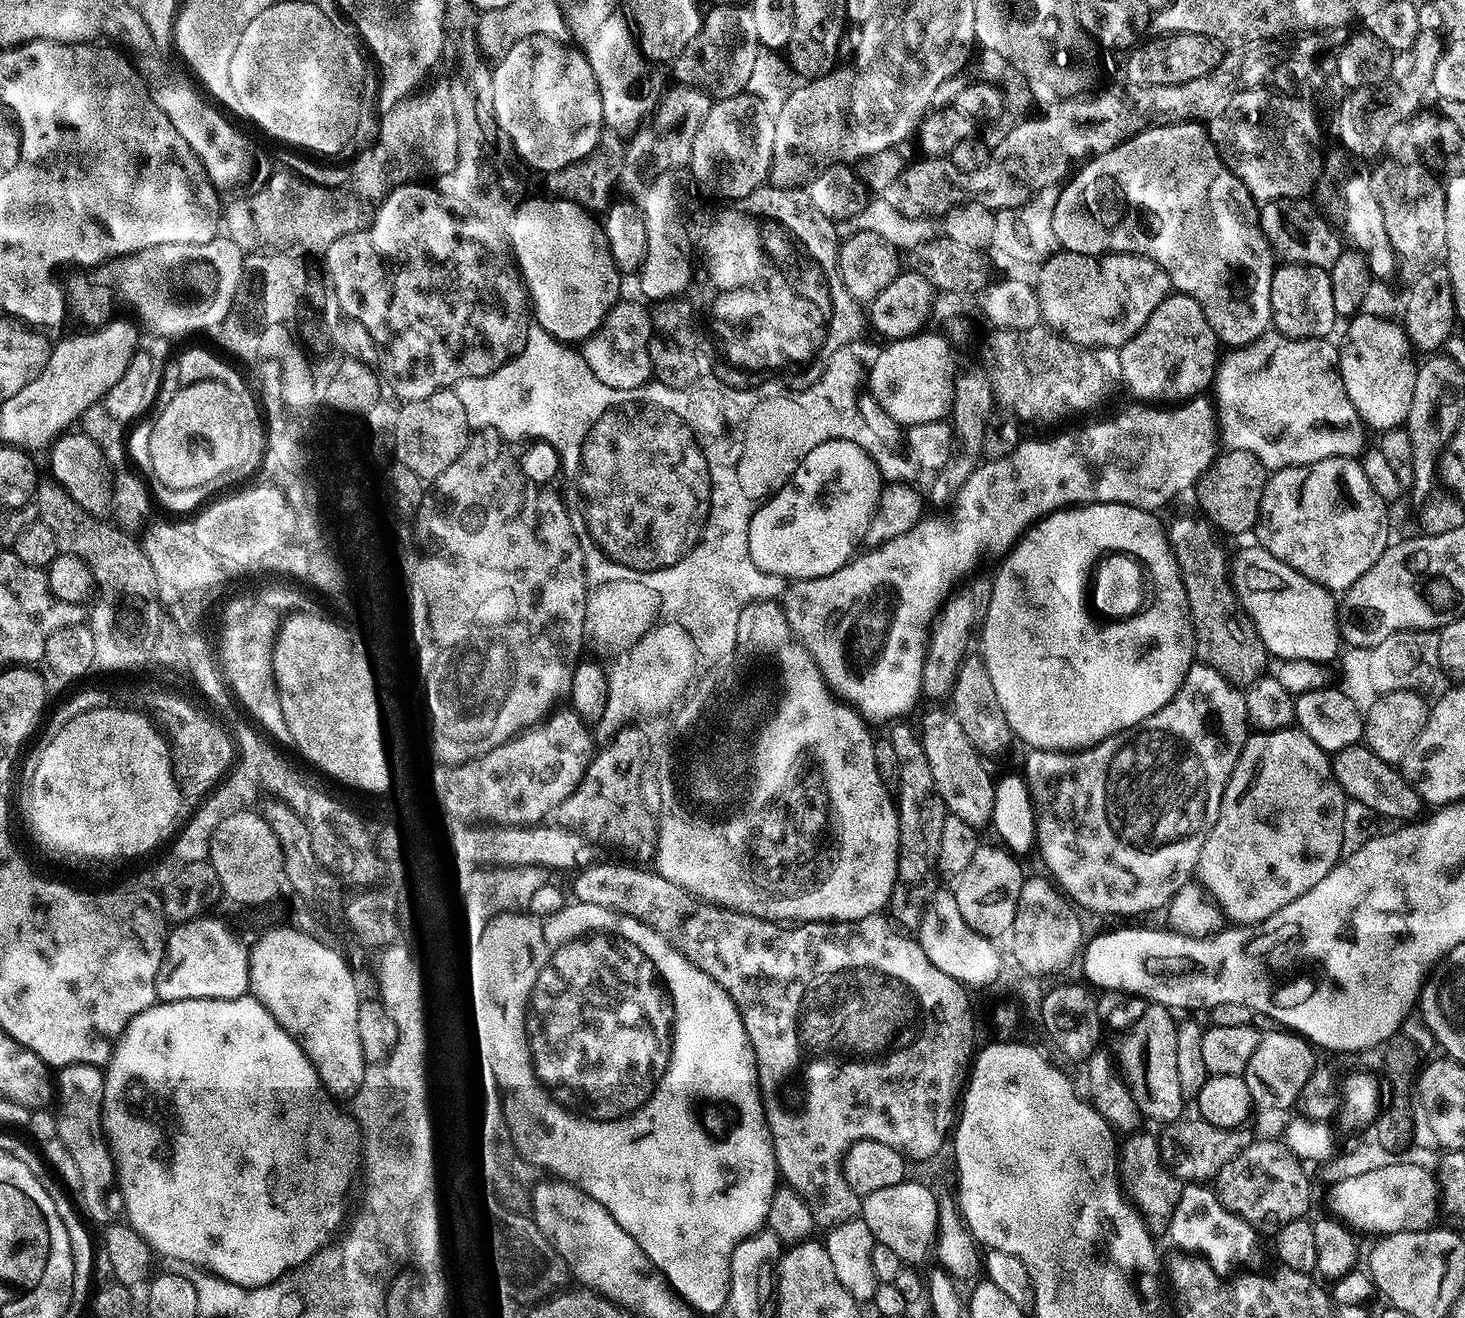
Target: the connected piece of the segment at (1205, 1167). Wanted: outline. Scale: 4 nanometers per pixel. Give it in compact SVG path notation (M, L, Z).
M1181 1118L1165 1127L1159 1133L1160 1153L1164 1164L1181 1182L1212 1182L1217 1174L1226 1166L1226 1162L1234 1162L1242 1150L1252 1144L1254 1133L1248 1126L1239 1128L1223 1128L1210 1126L1210 1122L1199 1118Z

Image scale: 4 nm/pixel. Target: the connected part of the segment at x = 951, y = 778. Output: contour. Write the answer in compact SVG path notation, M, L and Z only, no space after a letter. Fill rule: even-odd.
M932 708L918 723L918 735L926 750L926 762L930 762L930 771L934 778L936 792L948 807L951 815L970 822L980 830L992 819L993 795L996 793L994 776L988 773L980 752L966 738L962 726L952 716L951 711ZM984 763L984 764L983 764Z

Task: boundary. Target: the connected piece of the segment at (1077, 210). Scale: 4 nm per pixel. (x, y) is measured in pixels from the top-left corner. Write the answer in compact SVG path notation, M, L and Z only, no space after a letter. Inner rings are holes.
M1203 123L1164 125L1161 128L1147 129L1120 145L1114 146L1108 153L1091 157L1080 169L1082 169L1080 173L1077 174L1076 172L1059 189L1060 197L1054 207L1054 234L1057 235L1057 242L1063 251L1077 252L1087 256L1127 254L1130 256L1144 256L1148 260L1154 261L1158 266L1162 266L1162 270L1166 270L1166 274L1176 292L1185 292L1187 296L1200 303L1210 326L1214 330L1217 341L1224 346L1229 344L1227 346L1229 349L1246 348L1249 344L1253 344L1263 332L1269 331L1272 323L1270 282L1274 271L1274 263L1272 264L1274 253L1260 225L1258 201L1246 190L1246 186L1242 186L1242 182L1229 170L1226 162L1222 162L1222 158L1216 149L1216 143L1212 141L1212 137L1209 136L1207 127Z

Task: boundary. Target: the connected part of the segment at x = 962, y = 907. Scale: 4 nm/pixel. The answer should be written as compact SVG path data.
M988 842L981 843L980 848L974 850L974 859L967 864L966 870L954 880L954 895L958 902L956 912L966 918L968 928L989 938L1007 937L1011 933L1014 914L1018 910L1018 894L1022 894L1026 879L1026 872L1020 869L1021 861L1009 849L1008 852Z

